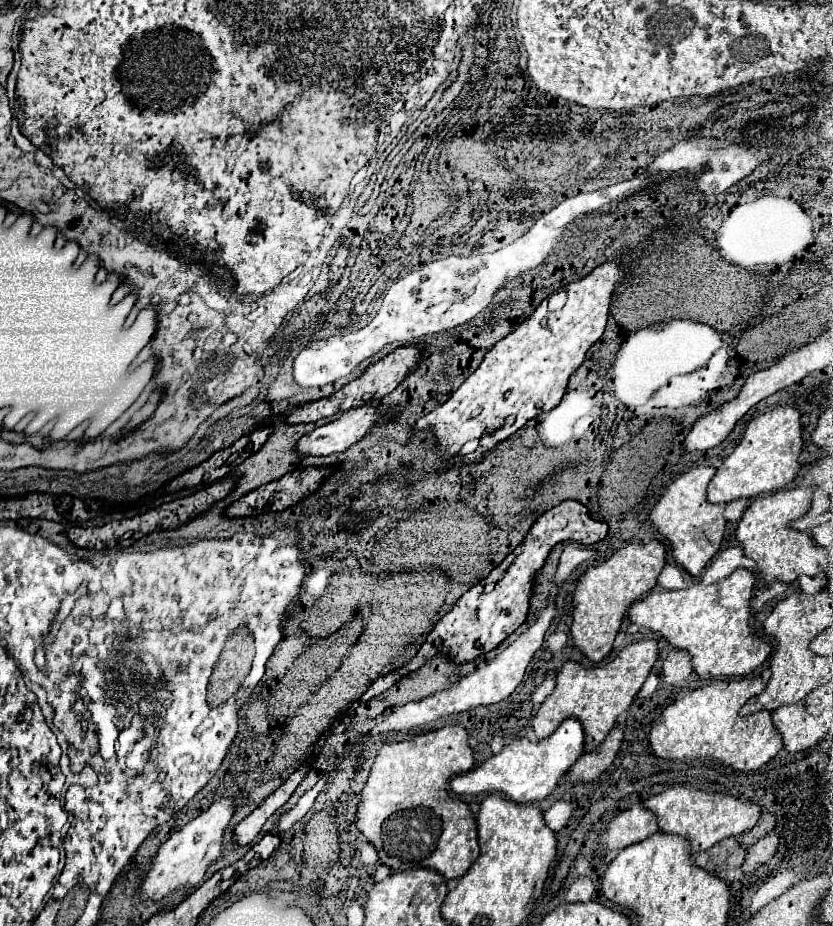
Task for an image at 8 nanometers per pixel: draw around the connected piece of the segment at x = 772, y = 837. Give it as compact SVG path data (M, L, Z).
M771 831L763 839L759 839L753 847L747 849L747 857L745 857L745 863L741 865L741 869L743 871L755 871L757 867L765 865L775 855L777 845L779 845L779 835L775 831Z

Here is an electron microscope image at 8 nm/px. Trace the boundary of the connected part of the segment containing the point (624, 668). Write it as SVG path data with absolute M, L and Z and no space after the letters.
M643 639L627 645L613 661L601 667L583 667L577 661L567 661L557 673L557 685L553 693L541 703L533 719L533 729L537 739L549 737L565 719L577 717L585 729L585 739L587 739L585 751L591 751L597 745L601 745L601 741L615 725L617 717L635 701L643 681L647 679L653 663L657 661L657 655L659 655L657 641Z

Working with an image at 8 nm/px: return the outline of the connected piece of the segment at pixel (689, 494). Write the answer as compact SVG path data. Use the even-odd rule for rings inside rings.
M695 467L683 473L677 481L673 481L659 503L651 511L651 521L659 533L663 533L673 547L673 559L685 567L693 577L703 573L705 565L719 551L721 541L725 537L727 519L723 517L725 503L709 503L707 501L707 485L717 473L715 467Z

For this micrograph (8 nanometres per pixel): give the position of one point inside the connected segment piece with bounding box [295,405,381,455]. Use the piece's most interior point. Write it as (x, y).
(336, 436)

